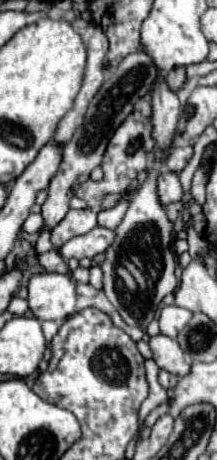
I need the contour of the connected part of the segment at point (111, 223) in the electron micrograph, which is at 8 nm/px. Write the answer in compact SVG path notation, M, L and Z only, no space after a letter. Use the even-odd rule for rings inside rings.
M122 201L108 211L100 211L98 213L98 225L106 227L106 229L116 229L116 225L122 221L122 217L126 213L126 207L128 207L128 201Z

